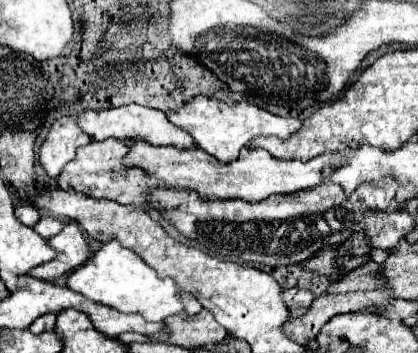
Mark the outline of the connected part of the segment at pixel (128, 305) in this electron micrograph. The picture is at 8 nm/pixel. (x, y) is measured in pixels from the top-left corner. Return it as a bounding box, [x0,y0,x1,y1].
[68,241,184,321]

